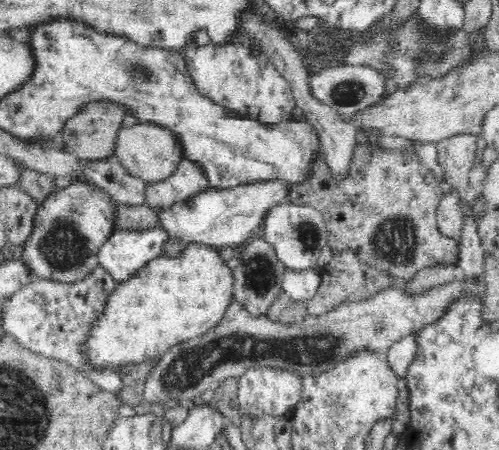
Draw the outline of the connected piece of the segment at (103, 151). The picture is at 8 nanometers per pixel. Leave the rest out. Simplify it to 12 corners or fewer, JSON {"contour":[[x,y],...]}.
{"contour":[[90,102],[66,120],[63,151],[112,157],[127,110]]}

